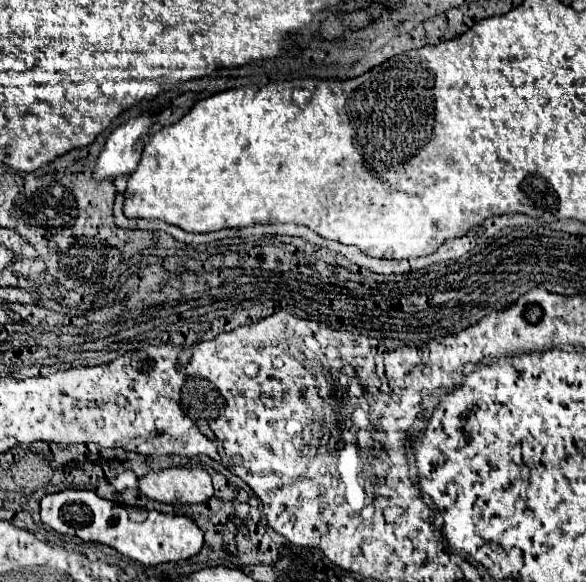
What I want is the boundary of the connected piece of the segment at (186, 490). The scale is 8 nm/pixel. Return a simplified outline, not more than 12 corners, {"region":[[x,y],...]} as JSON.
{"region":[[165,468],[139,478],[157,502],[199,504],[213,496],[203,468]]}

